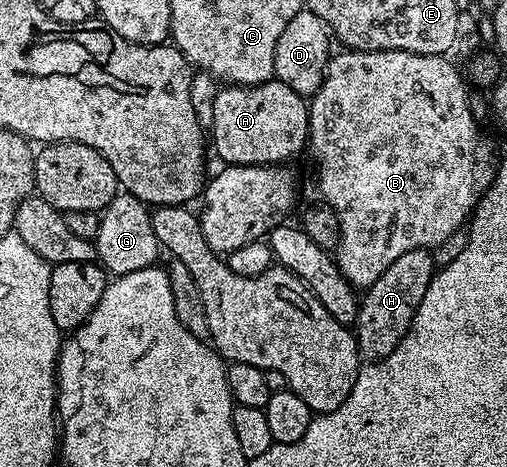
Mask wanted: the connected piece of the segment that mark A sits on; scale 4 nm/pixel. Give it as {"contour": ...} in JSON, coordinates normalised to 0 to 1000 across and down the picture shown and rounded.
{"contour":[[[544,171],[517,184],[430,191],[416,272],[416,321],[454,355],[540,355],[570,345],[609,300],[609,229],[604,212]]]}

